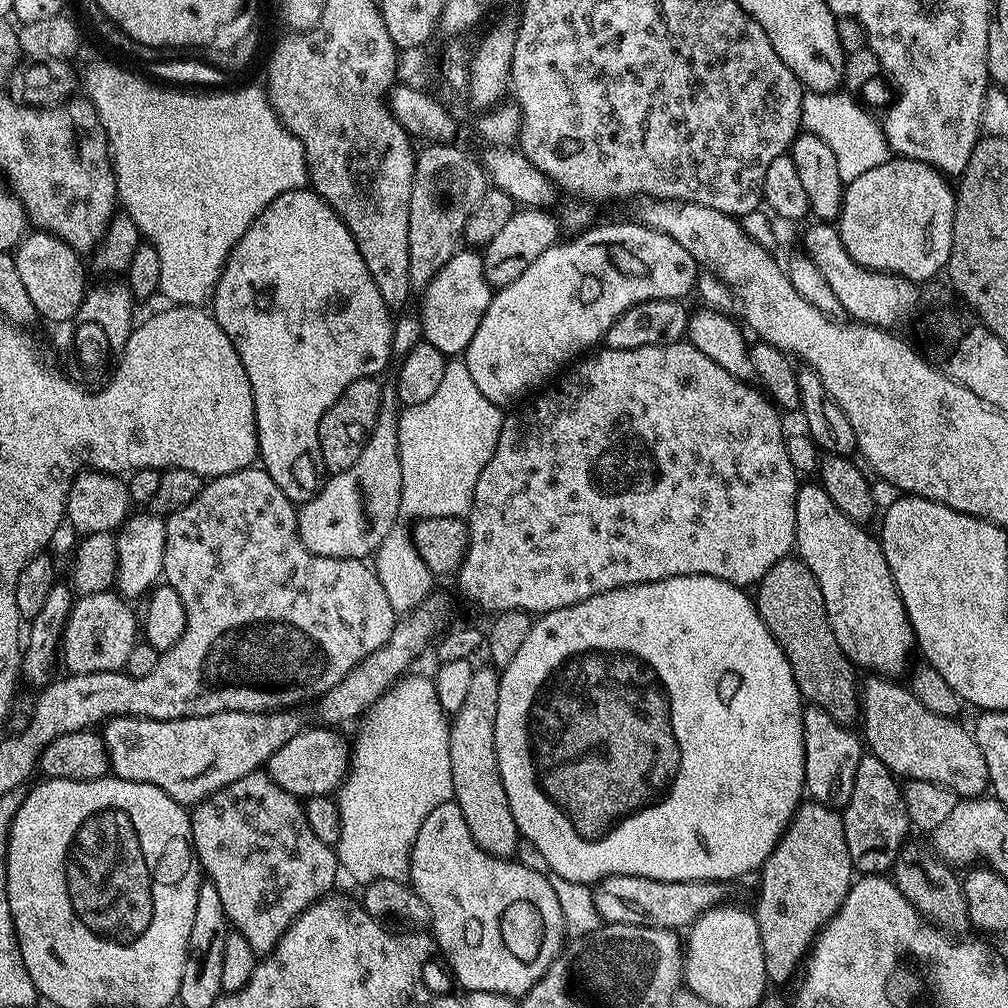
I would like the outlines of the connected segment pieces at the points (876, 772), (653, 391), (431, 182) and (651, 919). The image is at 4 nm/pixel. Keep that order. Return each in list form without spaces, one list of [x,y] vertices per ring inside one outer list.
[[[861,755],[854,794],[850,794],[850,802],[844,805],[842,815],[846,850],[850,850],[853,869],[860,874],[887,873],[900,859],[900,851],[909,839],[910,825],[901,781],[876,756]]]
[[[687,342],[663,344],[662,346],[642,346],[634,350],[618,350],[617,348],[604,346],[599,350],[593,351],[591,354],[585,355],[579,362],[573,363],[559,379],[549,383],[535,397],[537,400],[533,404],[525,403],[523,405],[525,408],[521,412],[516,412],[513,416],[511,414],[505,415],[504,425],[498,438],[498,446],[494,450],[490,462],[486,462],[486,470],[482,470],[482,474],[478,478],[478,486],[474,486],[472,506],[466,516],[468,526],[468,553],[458,573],[461,594],[470,603],[477,604],[482,611],[488,612],[487,614],[509,612],[510,610],[518,610],[519,612],[527,612],[529,614],[543,614],[553,612],[559,608],[565,608],[566,606],[574,606],[594,594],[609,592],[627,584],[649,584],[655,580],[665,580],[666,578],[674,578],[675,576],[713,576],[714,578],[722,578],[726,582],[737,586],[755,586],[759,584],[762,577],[766,574],[766,570],[770,570],[770,566],[777,564],[778,561],[784,559],[785,556],[789,555],[795,549],[796,523],[794,522],[794,510],[796,509],[798,474],[790,462],[786,431],[784,432],[783,426],[780,425],[781,413],[778,411],[777,405],[759,387],[756,387],[757,389],[752,387],[756,386],[734,378],[734,374],[730,374],[722,366],[718,366],[718,362],[710,362],[710,358],[706,358],[702,354],[702,350],[698,350]]]
[[[456,142],[429,143],[424,146],[428,148],[419,149],[416,158],[414,186],[410,190],[410,282],[416,294],[423,293],[430,286],[434,274],[438,274],[438,270],[442,270],[442,266],[446,266],[446,262],[450,262],[450,258],[461,247],[466,222],[490,187],[483,163],[458,145]]]
[[[608,876],[595,885],[594,895],[601,921],[609,924],[684,930],[706,910],[725,903],[729,899],[728,888],[727,883],[718,880],[662,882],[641,876]]]

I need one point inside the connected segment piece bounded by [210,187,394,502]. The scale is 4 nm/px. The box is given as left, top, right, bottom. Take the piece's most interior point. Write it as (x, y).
(294, 296)

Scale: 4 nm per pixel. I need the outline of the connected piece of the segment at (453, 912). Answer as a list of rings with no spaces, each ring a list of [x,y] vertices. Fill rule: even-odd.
[[[454,802],[426,814],[426,822],[422,822],[422,830],[418,830],[418,838],[412,843],[410,883],[422,902],[426,902],[432,915],[430,929],[436,935],[436,944],[465,993],[493,992],[523,998],[565,947],[562,906],[558,906],[558,894],[554,894],[551,879],[515,859],[482,851],[466,826],[466,818],[462,818],[462,810]]]

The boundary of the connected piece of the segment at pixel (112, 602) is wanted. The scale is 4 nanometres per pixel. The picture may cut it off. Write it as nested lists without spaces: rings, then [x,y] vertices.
[[[115,590],[80,596],[73,603],[60,638],[62,664],[72,674],[121,671],[140,636],[140,622],[127,599]]]

